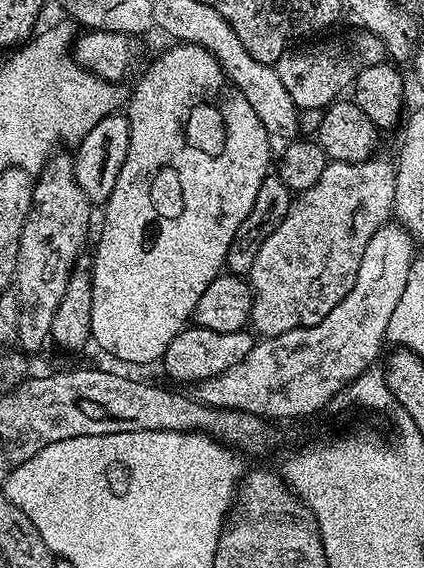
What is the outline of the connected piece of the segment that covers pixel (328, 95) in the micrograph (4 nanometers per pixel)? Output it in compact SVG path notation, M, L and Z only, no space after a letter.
M362 29L358 32L360 33L353 37L347 51L337 51L336 48L330 45L310 45L300 49L292 47L280 57L275 65L275 69L286 88L286 92L290 94L292 101L294 101L299 110L308 108L324 109L331 102L337 100L343 94L341 92L345 88L347 90L353 84L356 75L359 74L359 71L364 66L374 66L376 63L385 60L387 52L383 41L378 36L372 35L368 30Z

